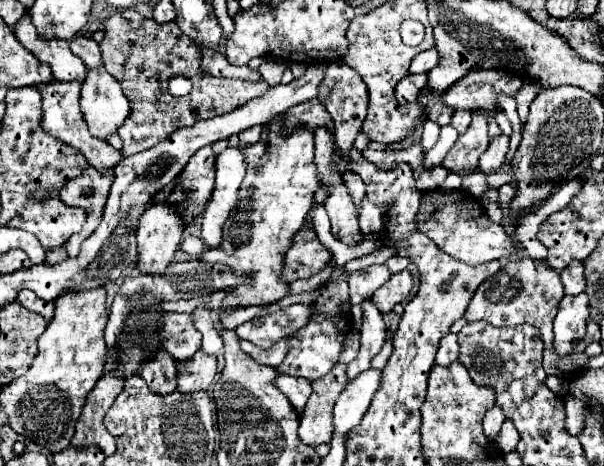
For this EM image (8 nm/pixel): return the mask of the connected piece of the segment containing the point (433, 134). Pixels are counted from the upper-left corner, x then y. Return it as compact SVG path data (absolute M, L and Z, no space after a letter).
M426 120L423 124L423 133L422 133L422 149L424 151L430 151L434 145L436 145L436 141L438 141L440 134L440 126L430 120Z

